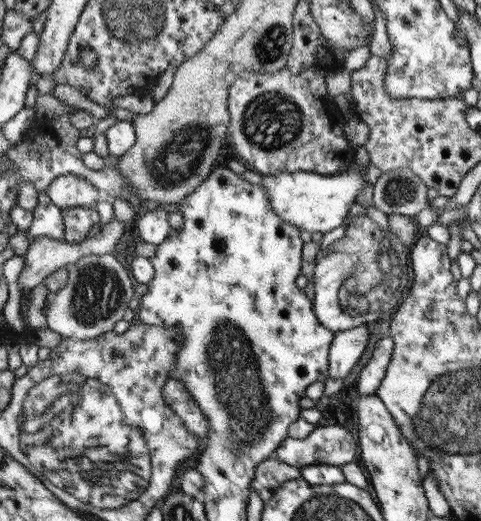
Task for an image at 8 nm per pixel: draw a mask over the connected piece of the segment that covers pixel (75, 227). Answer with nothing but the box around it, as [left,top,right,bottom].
[61,207,100,243]

